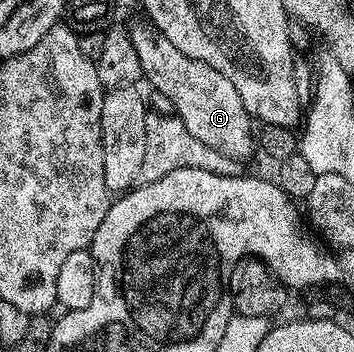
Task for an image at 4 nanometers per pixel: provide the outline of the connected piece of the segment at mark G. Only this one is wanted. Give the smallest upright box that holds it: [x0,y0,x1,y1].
[130,25,258,160]

